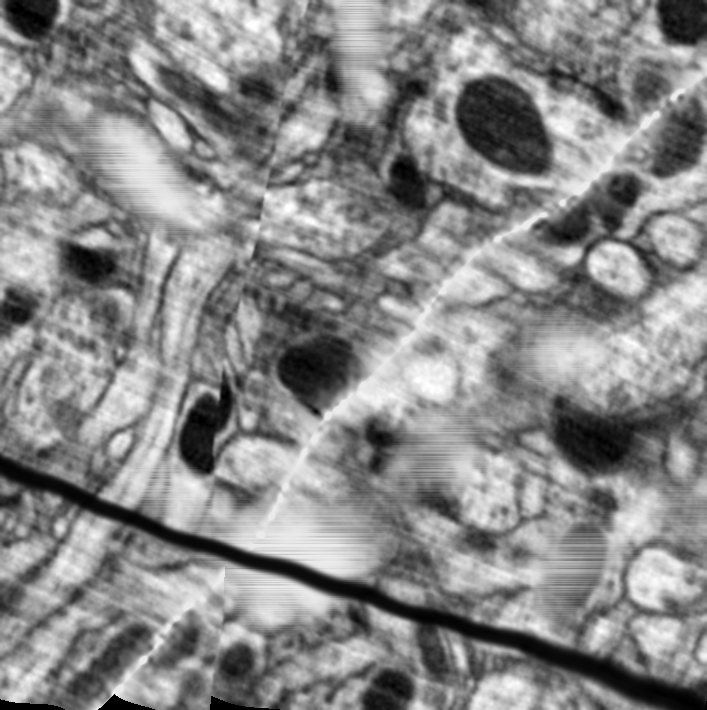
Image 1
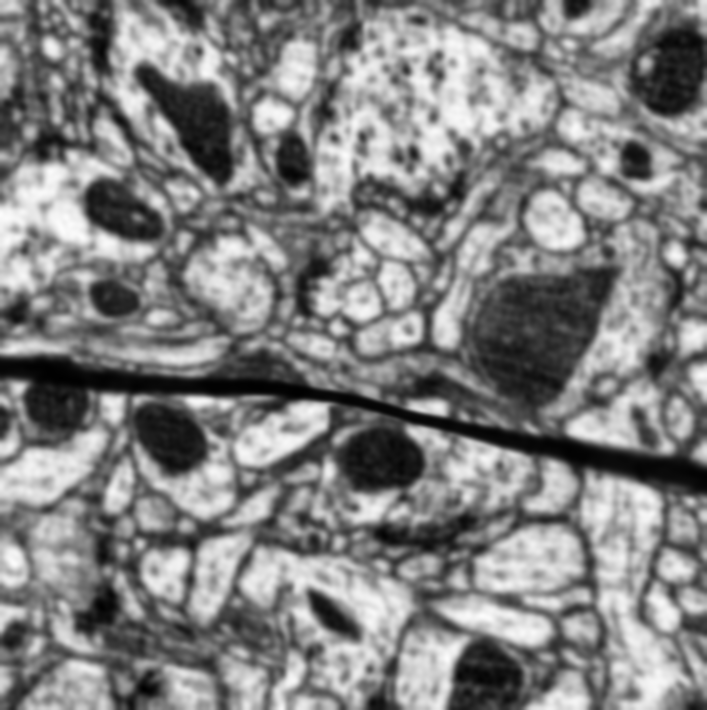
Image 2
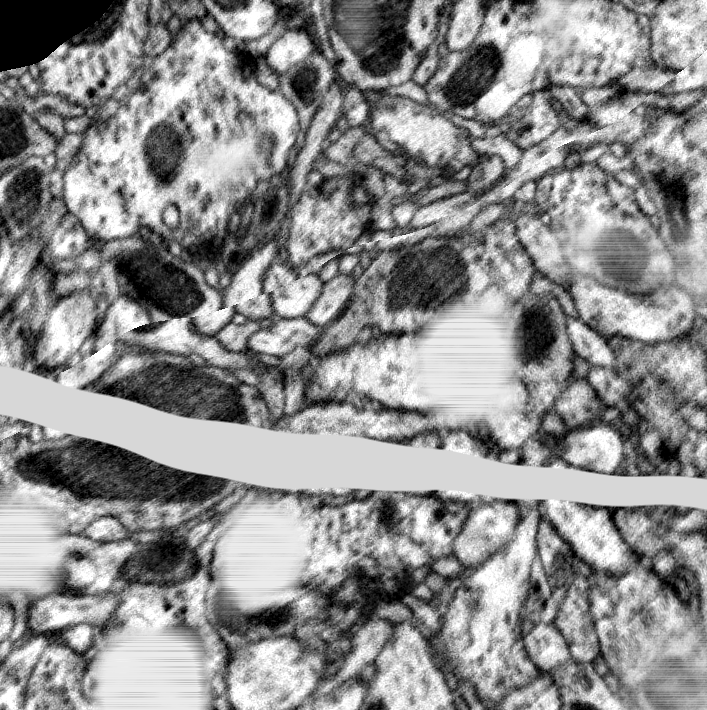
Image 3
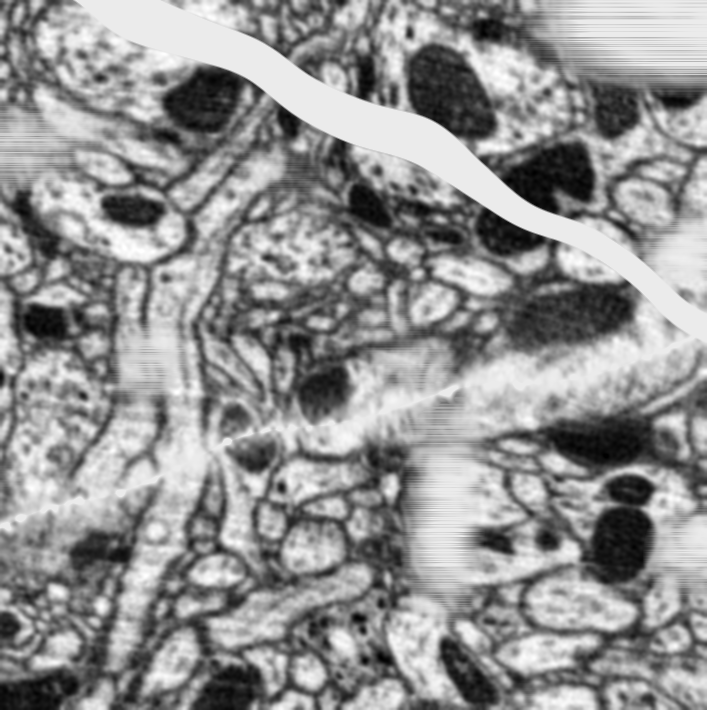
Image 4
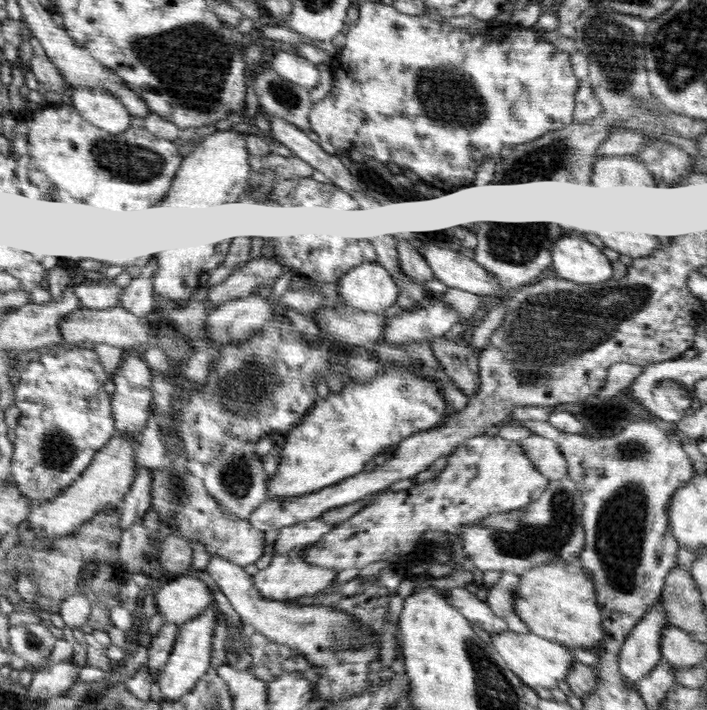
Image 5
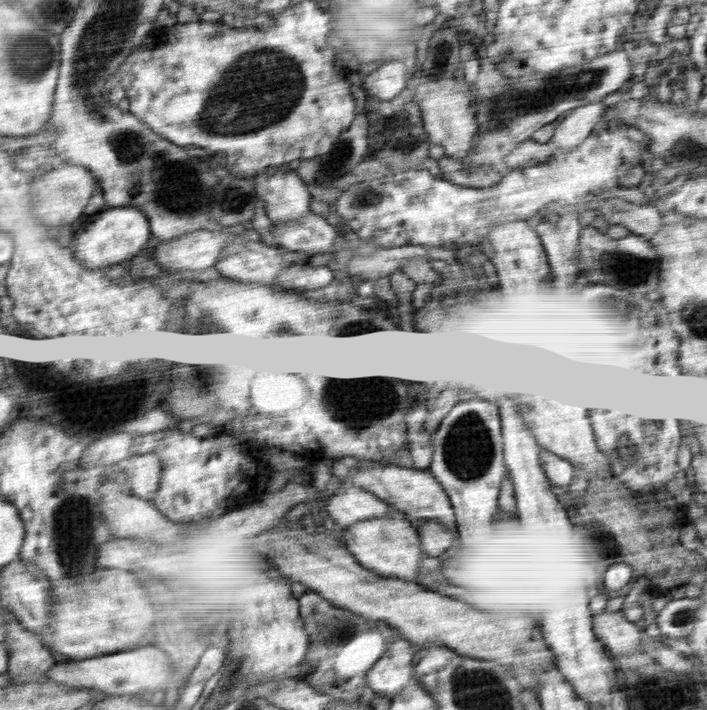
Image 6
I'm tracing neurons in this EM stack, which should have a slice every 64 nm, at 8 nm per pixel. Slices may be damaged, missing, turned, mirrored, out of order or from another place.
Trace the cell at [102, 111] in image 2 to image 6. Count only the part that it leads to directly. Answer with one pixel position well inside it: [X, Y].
[569, 134]

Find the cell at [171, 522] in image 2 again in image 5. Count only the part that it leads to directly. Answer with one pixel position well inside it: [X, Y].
[176, 553]

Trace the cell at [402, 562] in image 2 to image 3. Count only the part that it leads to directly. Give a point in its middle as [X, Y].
[366, 645]

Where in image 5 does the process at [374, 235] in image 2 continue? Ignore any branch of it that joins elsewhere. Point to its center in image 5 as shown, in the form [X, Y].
[458, 271]

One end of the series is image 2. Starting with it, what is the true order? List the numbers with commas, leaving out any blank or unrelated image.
2, 3, 5, 4, 1, 6

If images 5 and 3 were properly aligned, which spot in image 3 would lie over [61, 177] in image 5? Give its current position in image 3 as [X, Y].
[530, 60]

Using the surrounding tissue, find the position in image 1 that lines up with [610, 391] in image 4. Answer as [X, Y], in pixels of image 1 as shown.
[602, 396]

